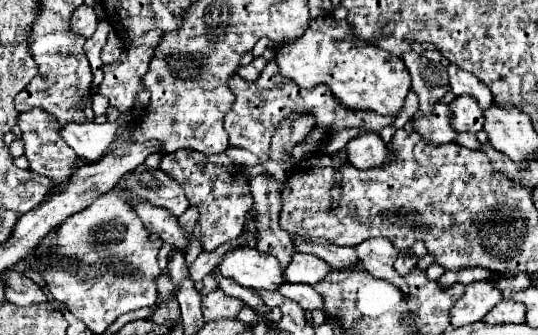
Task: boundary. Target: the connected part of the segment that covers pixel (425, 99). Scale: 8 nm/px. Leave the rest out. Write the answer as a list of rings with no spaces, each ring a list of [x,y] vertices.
[[[416,51],[402,55],[402,61],[412,77],[412,91],[420,99],[420,111],[428,115],[430,107],[438,103],[446,91],[450,91],[446,67],[442,63],[428,61]]]

